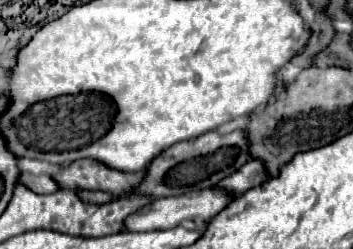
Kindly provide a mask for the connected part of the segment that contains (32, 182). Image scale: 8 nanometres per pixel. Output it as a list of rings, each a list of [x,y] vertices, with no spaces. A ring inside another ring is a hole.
[[[22,172],[18,178],[18,184],[30,188],[36,194],[52,194],[58,192],[58,184],[50,174],[32,174],[32,172]]]

